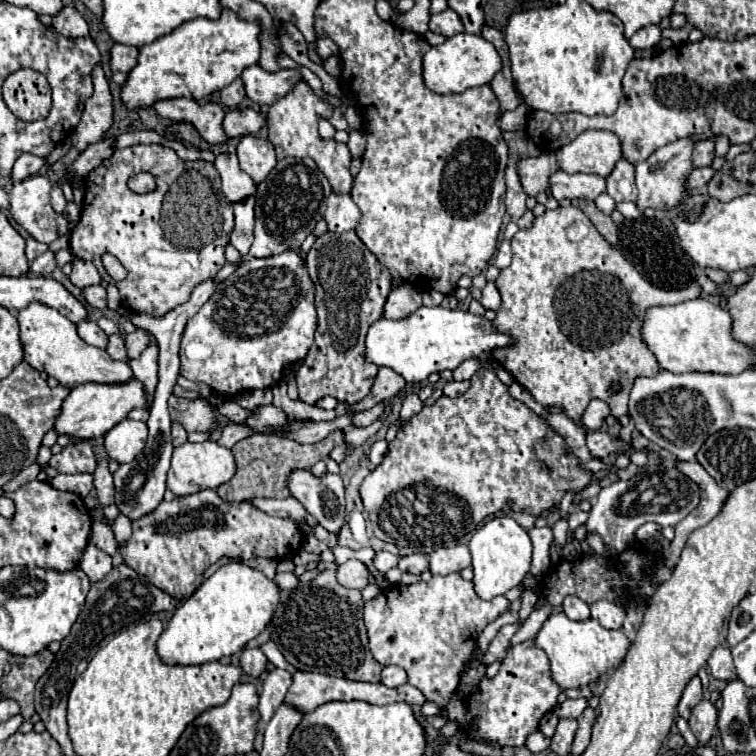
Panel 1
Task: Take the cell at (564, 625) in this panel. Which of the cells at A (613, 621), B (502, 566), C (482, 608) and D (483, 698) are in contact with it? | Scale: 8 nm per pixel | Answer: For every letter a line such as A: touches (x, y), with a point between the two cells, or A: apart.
A: touches (602, 625)
B: apart
C: apart
D: touches (549, 664)

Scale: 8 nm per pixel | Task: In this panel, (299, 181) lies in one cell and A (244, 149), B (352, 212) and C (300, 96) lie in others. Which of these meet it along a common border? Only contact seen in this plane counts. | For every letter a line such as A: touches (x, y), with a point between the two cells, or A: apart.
A: touches (268, 173)
B: touches (326, 205)
C: touches (316, 167)

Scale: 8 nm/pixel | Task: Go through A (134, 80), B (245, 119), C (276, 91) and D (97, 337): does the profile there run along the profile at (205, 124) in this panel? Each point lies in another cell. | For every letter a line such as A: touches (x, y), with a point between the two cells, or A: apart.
A: touches (174, 97)
B: touches (222, 127)
C: apart
D: apart

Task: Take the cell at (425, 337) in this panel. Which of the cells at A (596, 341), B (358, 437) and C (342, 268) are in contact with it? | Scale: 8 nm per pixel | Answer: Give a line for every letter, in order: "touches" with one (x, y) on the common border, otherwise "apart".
A: touches (502, 346)
B: apart
C: touches (364, 344)

